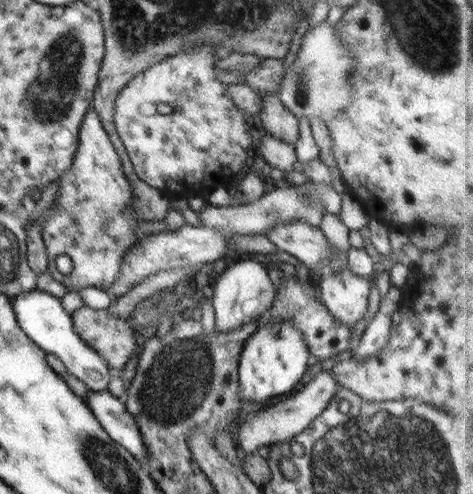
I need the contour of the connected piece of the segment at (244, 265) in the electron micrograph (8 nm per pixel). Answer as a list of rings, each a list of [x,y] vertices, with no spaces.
[[[242,260],[224,269],[215,282],[210,297],[216,317],[216,329],[232,331],[256,321],[262,313],[270,310],[276,297],[276,289],[268,275],[268,268],[254,260]]]

